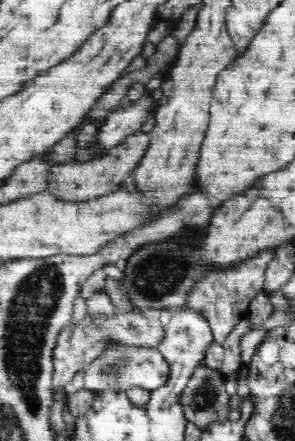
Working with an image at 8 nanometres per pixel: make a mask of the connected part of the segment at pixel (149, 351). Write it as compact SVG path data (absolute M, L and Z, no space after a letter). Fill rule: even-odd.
M116 346L107 347L106 350L105 355L88 364L85 370L87 374L85 376L85 389L94 392L103 389L127 391L127 389L130 389L130 385L137 385L138 388L154 391L171 384L173 370L169 361L165 360L159 349L154 347Z

